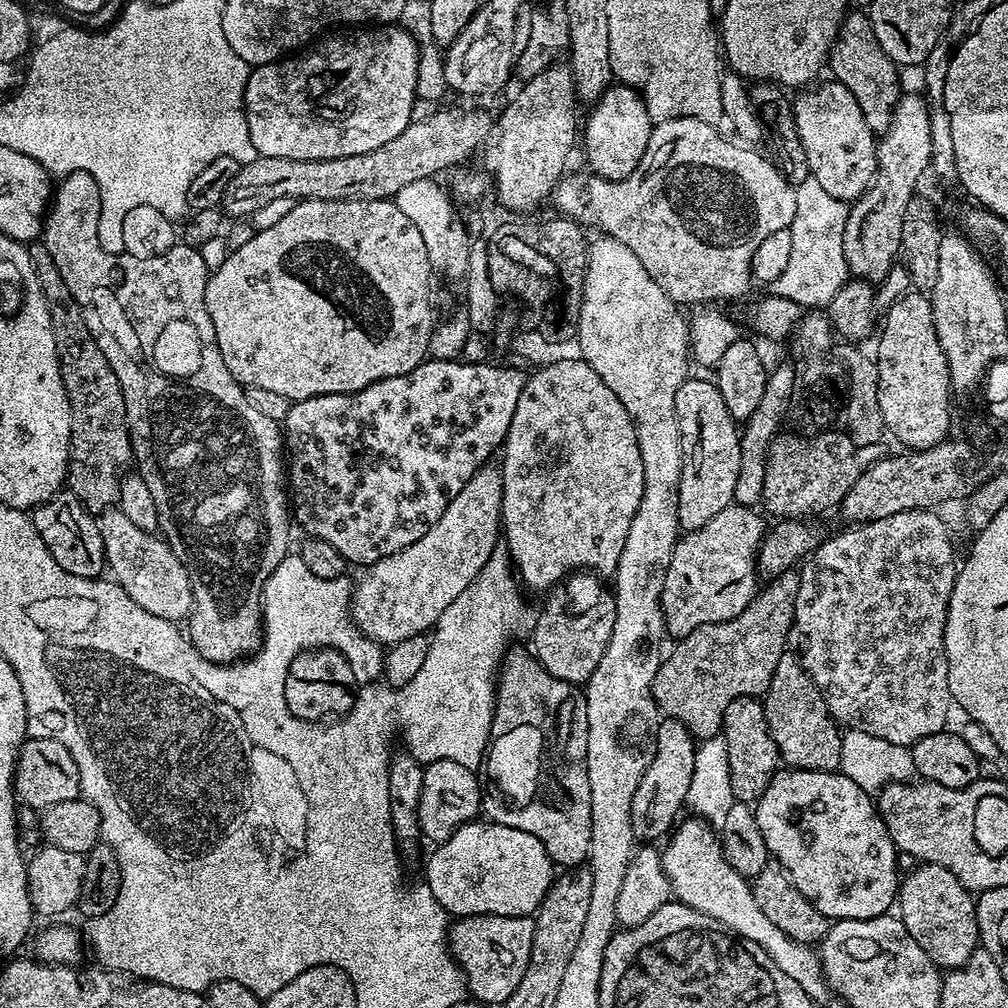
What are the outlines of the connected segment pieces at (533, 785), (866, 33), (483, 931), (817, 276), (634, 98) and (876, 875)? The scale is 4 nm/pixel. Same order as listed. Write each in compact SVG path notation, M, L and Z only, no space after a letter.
M515 650L509 651L505 655L499 669L498 679L495 683L496 686L496 709L492 715L492 732L488 735L488 746L486 749L486 755L482 761L482 812L485 817L491 823L501 824L502 826L510 826L511 828L517 828L518 830L526 830L526 834L534 834L534 838L538 838L538 842L544 844L546 854L552 860L553 865L560 866L565 864L566 867L575 869L577 866L583 865L588 858L588 851L590 850L590 778L588 777L588 771L586 770L586 738L588 737L588 723L586 722L586 698L584 697L583 691L577 685L571 684L570 682L562 682L562 678L554 678L554 674L550 674L545 670L538 661L536 661L535 655L531 651L526 652L515 652Z
M871 26L852 28L837 39L830 53L831 75L839 84L844 84L854 98L858 98L858 106L862 106L862 114L866 114L866 126L877 134L882 134L892 124L896 114L896 105L900 102L900 76L898 66L878 46L878 38L874 38Z
M466 916L449 927L448 950L464 974L471 999L473 996L484 1004L503 1006L518 990L518 982L522 982L530 962L535 925L532 916Z
M813 176L795 185L794 220L789 228L791 253L789 275L793 276L790 289L784 295L803 308L826 308L841 286L849 281L843 237L846 230L849 205L833 196Z
M609 86L602 93L599 100L591 105L588 121L582 124L582 148L584 144L584 156L588 159L588 164L593 173L607 180L621 180L630 174L642 162L642 154L646 154L650 134L652 133L654 122L644 105L644 97L635 88L627 86Z
M794 768L777 771L754 805L758 830L766 838L768 855L788 871L794 886L829 921L869 920L885 915L898 900L896 843L890 838L875 799L843 771L811 772Z

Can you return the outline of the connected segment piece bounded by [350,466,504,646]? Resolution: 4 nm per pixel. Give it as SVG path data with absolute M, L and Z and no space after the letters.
M492 467L478 469L474 478L470 478L470 482L466 482L466 486L462 486L462 490L452 499L450 506L446 506L442 518L438 518L438 522L430 526L430 530L426 530L426 534L422 534L418 542L363 569L364 577L355 581L352 590L350 615L352 622L364 636L377 640L382 646L391 646L414 635L427 633L438 622L442 610L446 610L446 606L450 606L450 602L454 602L454 598L458 598L458 594L462 594L462 590L466 590L470 582L474 582L502 536L500 507L504 478L499 467Z

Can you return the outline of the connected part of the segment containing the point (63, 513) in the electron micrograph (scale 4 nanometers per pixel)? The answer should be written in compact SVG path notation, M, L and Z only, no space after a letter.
M61 490L44 504L31 509L30 515L42 542L46 542L46 550L50 550L54 562L58 562L66 574L91 580L105 575L106 561L97 517L89 512L88 507L74 493Z

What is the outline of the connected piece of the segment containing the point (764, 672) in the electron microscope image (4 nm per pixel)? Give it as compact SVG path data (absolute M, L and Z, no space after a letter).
M789 570L775 577L768 589L761 591L750 606L738 618L730 618L726 622L707 624L694 634L683 637L672 653L665 655L658 666L658 674L654 674L652 697L657 708L669 720L682 722L692 731L697 741L712 740L721 735L724 727L724 711L734 698L743 696L763 697L770 686L770 678L774 678L774 669L780 659L786 655L784 648L790 644L790 633L793 631L796 595L800 585L799 571Z

